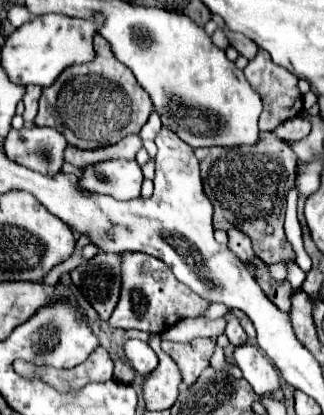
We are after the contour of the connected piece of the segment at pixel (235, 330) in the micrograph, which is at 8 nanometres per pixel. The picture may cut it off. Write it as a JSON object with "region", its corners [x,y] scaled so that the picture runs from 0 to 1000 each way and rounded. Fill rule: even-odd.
{"region":[[[710,749],[691,759],[691,769],[698,769],[698,798],[691,802],[698,802],[698,812],[710,817],[710,827],[722,836],[735,836],[747,822],[765,822],[765,807],[753,802],[753,793],[735,778],[735,769]]]}

